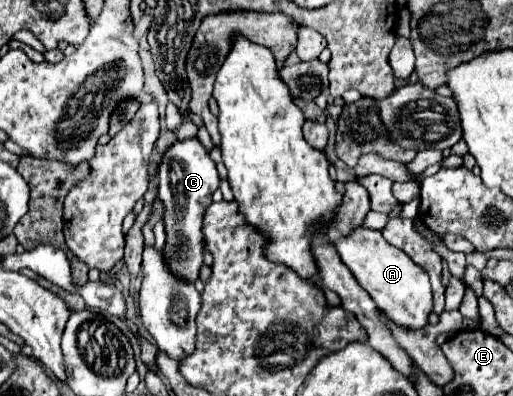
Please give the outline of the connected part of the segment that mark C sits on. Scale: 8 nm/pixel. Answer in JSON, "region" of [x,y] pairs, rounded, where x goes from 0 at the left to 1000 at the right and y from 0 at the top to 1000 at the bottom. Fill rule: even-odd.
{"region":[[[370,348],[359,359],[343,359],[320,389],[308,455],[308,505],[320,515],[324,571],[324,621],[316,631],[320,657],[343,702],[378,717],[390,697],[390,677],[398,672],[402,606],[394,591],[394,545],[402,525],[413,515],[413,490],[429,465],[421,414],[405,394],[405,384],[394,379],[394,364],[382,348]]]}

